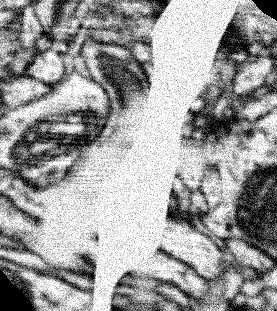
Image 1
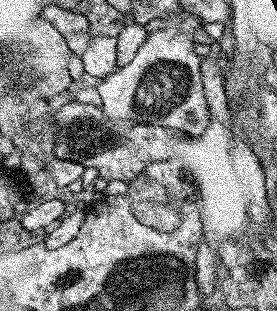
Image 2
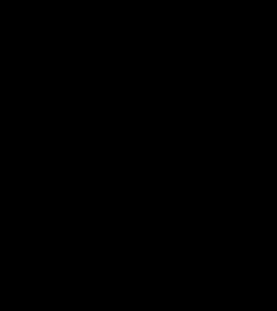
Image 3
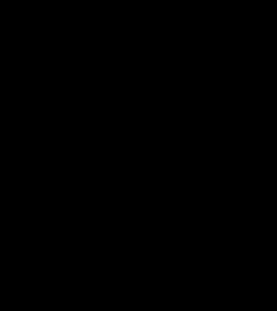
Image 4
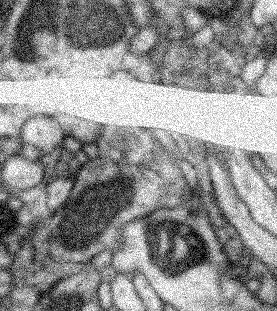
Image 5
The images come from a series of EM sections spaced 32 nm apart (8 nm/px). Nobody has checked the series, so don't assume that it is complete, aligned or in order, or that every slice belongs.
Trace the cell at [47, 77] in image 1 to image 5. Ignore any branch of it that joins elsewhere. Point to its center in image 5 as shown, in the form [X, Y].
[126, 297]

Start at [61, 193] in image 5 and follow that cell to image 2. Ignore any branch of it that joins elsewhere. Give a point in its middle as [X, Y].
[66, 173]

